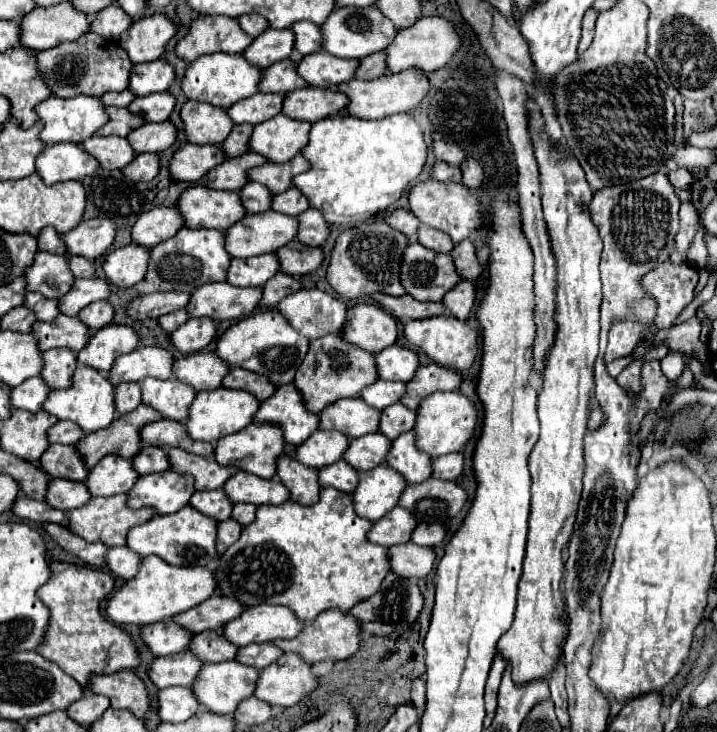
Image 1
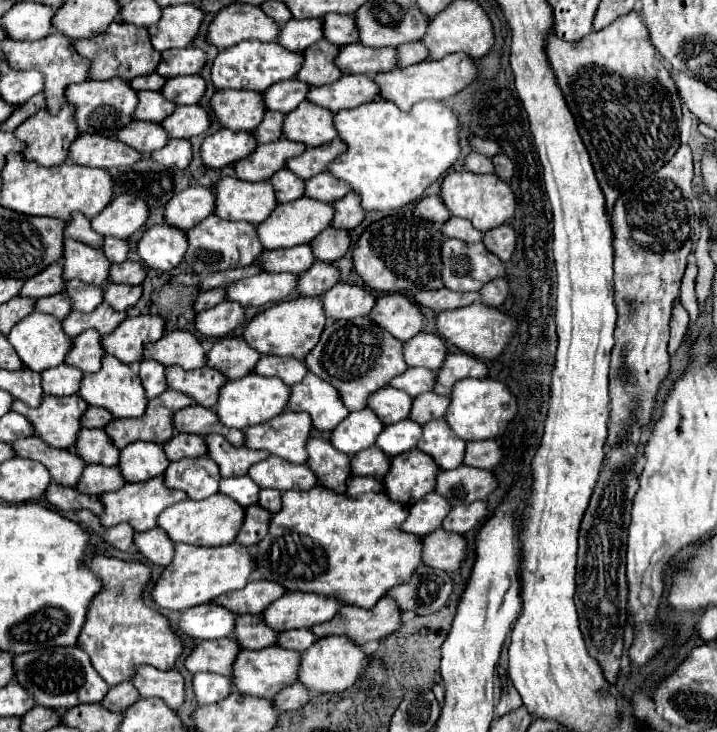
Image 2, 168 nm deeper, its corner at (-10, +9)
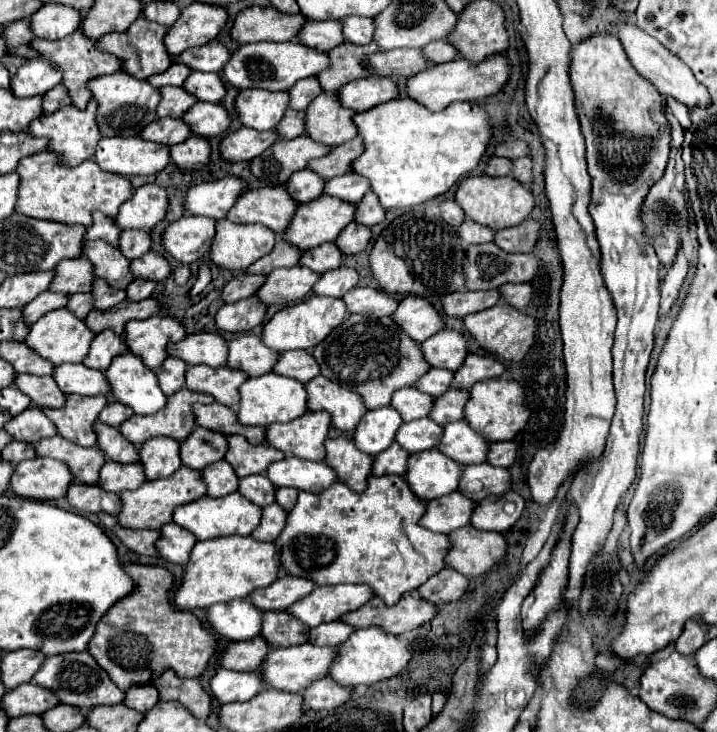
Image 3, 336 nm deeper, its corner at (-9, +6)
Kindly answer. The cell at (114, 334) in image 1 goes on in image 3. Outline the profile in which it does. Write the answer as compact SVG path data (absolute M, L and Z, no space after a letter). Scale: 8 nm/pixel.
M153 315L143 321L129 321L125 325L125 345L127 349L141 357L149 369L157 369L167 357L165 347L169 341L181 337L181 325L167 315Z

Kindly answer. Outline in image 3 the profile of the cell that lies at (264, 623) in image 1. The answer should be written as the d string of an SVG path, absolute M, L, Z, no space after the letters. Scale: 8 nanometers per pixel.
M357 585L315 587L307 597L293 603L287 609L287 613L291 613L309 627L317 627L321 623L337 621L341 615L349 611L355 611L371 597L373 593L367 587L357 587Z

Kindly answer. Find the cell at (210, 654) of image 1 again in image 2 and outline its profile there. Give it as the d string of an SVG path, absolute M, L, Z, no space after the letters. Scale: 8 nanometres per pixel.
M240 614L234 630L234 638L244 650L260 650L278 644L280 632L274 632L262 614Z

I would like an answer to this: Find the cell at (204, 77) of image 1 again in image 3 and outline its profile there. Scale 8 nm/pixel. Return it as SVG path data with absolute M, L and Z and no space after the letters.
M287 41L287 43L249 43L241 45L231 59L223 67L223 79L233 85L233 83L243 83L237 89L249 89L249 87L259 87L259 89L269 89L269 91L287 91L295 81L313 77L319 71L323 71L327 63L327 55L321 51L313 51L297 41Z

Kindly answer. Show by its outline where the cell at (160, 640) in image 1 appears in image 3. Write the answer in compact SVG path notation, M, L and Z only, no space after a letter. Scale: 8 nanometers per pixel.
M247 599L233 603L215 603L207 609L209 627L229 641L253 639L261 631L261 609L253 607Z

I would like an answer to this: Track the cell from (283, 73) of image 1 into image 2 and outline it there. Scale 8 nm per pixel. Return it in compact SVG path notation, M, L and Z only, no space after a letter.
M328 40L312 44L308 50L304 50L304 66L298 72L298 80L308 82L310 86L326 86L336 82L342 76L334 64L338 52L340 48Z

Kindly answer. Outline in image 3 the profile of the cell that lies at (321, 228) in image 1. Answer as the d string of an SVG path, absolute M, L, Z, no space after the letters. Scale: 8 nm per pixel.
M369 191L363 195L363 199L355 205L355 223L361 223L365 227L373 227L385 219L385 209L377 203L377 197Z

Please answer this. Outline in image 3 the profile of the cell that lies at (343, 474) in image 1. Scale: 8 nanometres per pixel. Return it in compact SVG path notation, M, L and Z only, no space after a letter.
M393 443L391 447L387 447L379 455L375 455L373 465L371 465L371 473L373 475L389 475L389 473L403 475L407 457L409 457L409 453L401 451L401 447L397 447L397 443Z

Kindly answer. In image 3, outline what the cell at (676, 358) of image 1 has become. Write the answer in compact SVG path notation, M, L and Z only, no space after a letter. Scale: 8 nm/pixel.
M679 251L677 259L675 259L675 265L667 271L665 281L663 281L663 285L661 285L659 317L665 317L665 313L671 311L673 303L677 301L677 295L679 295L679 289L681 289L681 285L683 285L685 275L687 275L687 259L685 259L683 253Z

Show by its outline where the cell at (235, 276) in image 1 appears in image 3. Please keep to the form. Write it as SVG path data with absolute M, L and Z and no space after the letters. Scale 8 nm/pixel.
M323 243L321 247L313 247L313 251L305 251L299 259L299 265L315 273L325 273L341 265L341 253L333 243Z

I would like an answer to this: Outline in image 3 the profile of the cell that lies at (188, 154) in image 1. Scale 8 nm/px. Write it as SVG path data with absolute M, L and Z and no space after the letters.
M241 127L221 139L219 155L223 161L229 161L229 163L251 161L263 151L267 151L275 141L277 141L275 131L253 131L253 129Z

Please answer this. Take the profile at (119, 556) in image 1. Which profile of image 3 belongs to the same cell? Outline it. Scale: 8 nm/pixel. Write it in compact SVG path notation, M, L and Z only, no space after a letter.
M167 523L165 527L161 527L161 535L155 541L155 547L157 547L161 559L165 559L169 563L185 565L195 541L197 539L193 539L193 535L189 535L189 531L177 527L175 523Z

